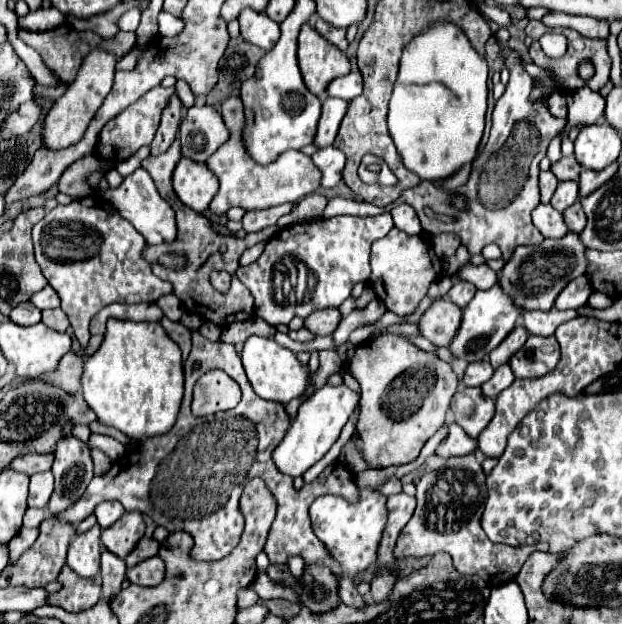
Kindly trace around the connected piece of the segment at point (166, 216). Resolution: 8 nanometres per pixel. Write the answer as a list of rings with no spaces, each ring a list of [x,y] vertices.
[[[138,168],[132,176],[124,178],[116,190],[106,190],[104,196],[120,212],[120,216],[124,216],[124,220],[128,220],[146,238],[148,244],[170,244],[176,240],[176,220],[172,208],[166,200],[160,198],[154,180],[144,168]]]

